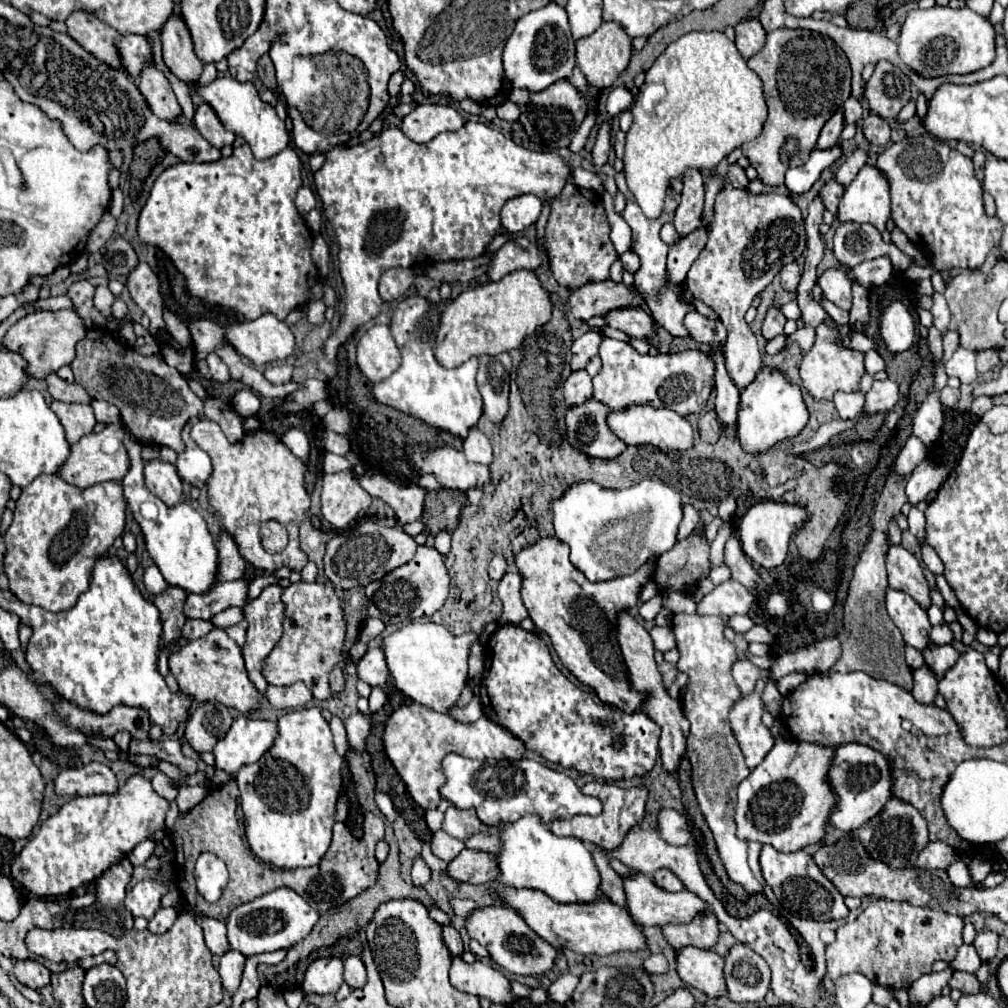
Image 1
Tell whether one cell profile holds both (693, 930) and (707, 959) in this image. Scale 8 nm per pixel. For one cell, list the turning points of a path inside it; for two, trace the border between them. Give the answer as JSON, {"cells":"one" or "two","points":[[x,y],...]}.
{"cells":"two","points":[[675,950],[680,950],[681,948],[687,947],[688,945],[693,945],[694,947],[700,949],[712,949]]}

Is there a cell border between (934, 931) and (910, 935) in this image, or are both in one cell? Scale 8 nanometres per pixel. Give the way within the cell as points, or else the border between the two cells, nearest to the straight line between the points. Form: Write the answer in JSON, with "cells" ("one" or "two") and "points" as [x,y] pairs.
{"cells":"one","points":[[922,939]]}

